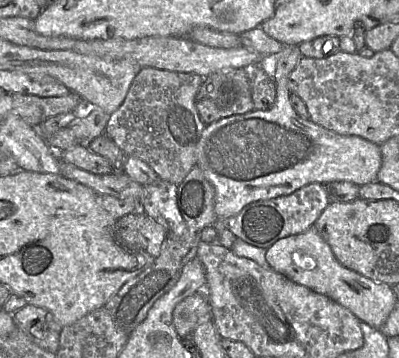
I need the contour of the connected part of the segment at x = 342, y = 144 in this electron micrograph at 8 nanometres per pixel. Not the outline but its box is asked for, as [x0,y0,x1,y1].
[197,45,382,236]

